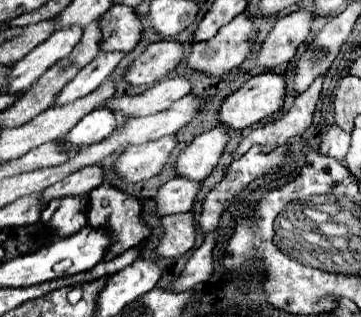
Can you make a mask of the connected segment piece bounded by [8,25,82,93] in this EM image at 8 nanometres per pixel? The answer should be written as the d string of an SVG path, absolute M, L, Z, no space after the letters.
M66 25L62 29L56 29L52 37L48 37L44 43L40 43L12 67L12 89L8 89L8 93L26 91L28 85L32 85L56 61L68 57L72 49L78 45L80 37L82 37L80 25Z

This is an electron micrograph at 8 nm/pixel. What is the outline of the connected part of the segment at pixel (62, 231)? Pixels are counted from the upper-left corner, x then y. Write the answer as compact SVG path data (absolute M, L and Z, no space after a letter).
M68 195L58 197L46 205L42 211L42 221L48 223L48 227L60 235L72 235L80 231L88 223L88 207L90 207L90 195Z

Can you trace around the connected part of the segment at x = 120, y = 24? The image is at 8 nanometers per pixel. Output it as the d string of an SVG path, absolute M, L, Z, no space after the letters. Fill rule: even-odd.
M114 5L100 17L104 41L102 51L132 51L142 39L142 23L136 11L128 5Z

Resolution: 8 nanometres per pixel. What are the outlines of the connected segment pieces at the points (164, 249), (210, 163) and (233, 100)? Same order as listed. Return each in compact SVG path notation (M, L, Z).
M194 211L166 215L162 219L162 227L166 233L156 245L156 253L160 257L180 257L194 247L198 237Z
M216 127L196 137L192 145L188 145L176 161L178 175L194 181L206 179L218 165L228 141L230 141L230 133L224 127Z
M268 71L250 77L242 89L222 101L220 121L228 129L246 129L270 115L282 111L286 97L286 79L280 73Z

